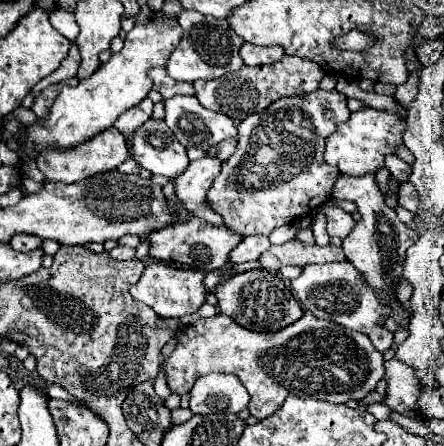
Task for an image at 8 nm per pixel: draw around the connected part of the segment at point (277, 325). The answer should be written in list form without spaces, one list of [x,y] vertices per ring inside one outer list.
[[[252,269],[252,271],[232,275],[230,279],[222,281],[214,289],[214,295],[218,299],[218,309],[250,331],[262,331],[262,333],[280,331],[304,315],[300,305],[292,297],[290,289],[282,281],[282,277],[266,269]]]

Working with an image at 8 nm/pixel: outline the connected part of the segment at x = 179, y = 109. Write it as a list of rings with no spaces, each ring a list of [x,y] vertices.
[[[176,95],[164,101],[166,125],[174,131],[176,139],[184,147],[198,147],[202,151],[212,149],[214,145],[234,139],[236,125],[224,113],[212,113],[196,101],[196,97]]]

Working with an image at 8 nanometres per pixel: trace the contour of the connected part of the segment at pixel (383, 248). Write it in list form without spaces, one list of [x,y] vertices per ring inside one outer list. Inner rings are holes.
[[[340,175],[332,187],[331,196],[337,200],[354,201],[362,215],[362,219],[356,223],[356,227],[350,231],[350,235],[342,241],[342,249],[344,249],[346,259],[356,267],[356,271],[360,271],[364,275],[368,285],[372,285],[374,293],[384,301],[384,305],[388,305],[392,309],[392,313],[384,319],[384,329],[388,329],[392,333],[396,333],[398,329],[406,329],[410,317],[408,317],[406,309],[402,307],[402,303],[398,303],[394,299],[394,285],[402,277],[406,249],[410,245],[414,245],[418,233],[412,231],[410,227],[406,227],[398,219],[394,209],[386,207],[374,175],[362,175],[362,177]]]

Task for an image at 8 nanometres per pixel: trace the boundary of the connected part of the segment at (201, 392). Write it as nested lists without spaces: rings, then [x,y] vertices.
[[[228,373],[204,375],[190,391],[190,411],[198,415],[240,413],[248,407],[248,401],[250,395],[240,379]]]

